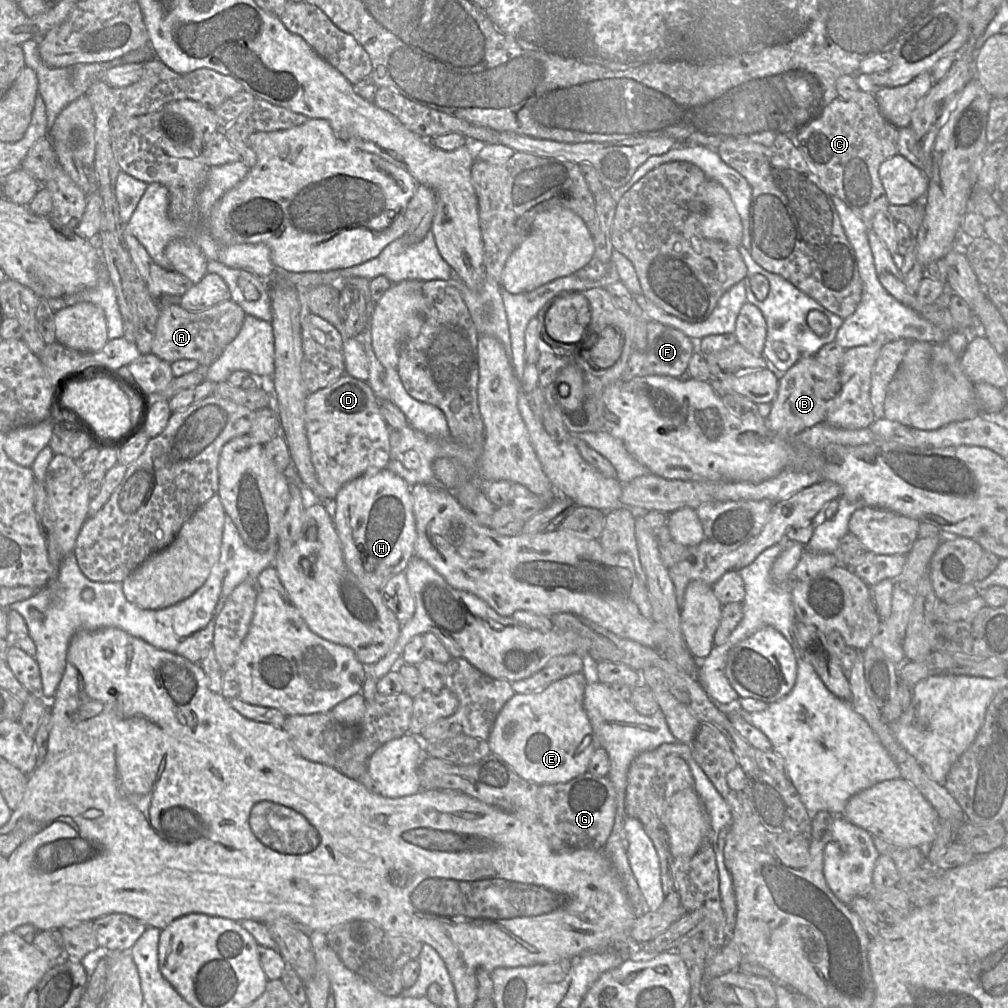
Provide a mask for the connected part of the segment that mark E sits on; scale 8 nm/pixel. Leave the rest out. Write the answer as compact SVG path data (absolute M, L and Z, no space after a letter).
M579 672L575 674L568 675L563 677L543 690L536 693L528 693L528 694L516 694L511 697L503 706L501 711L499 712L489 738L487 739L491 752L499 755L503 758L513 769L514 771L523 779L535 782L539 785L541 784L556 784L556 783L565 783L573 778L580 776L588 771L589 761L594 753L594 751L598 748L597 742L595 742L593 736L593 728L590 723L590 720L587 716L587 713L584 709L583 700L584 700L584 691L588 681L586 676Z

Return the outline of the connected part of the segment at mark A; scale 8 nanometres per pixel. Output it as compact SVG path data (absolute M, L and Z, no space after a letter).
M223 301L202 311L187 311L178 304L161 305L151 354L172 363L181 359L196 360L200 366L208 367L238 335L246 313L235 302Z

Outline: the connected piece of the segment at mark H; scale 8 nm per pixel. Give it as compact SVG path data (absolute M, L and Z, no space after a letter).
M388 468L346 483L332 502L332 517L344 561L362 584L379 591L394 575L404 573L414 556L417 537L410 486Z

